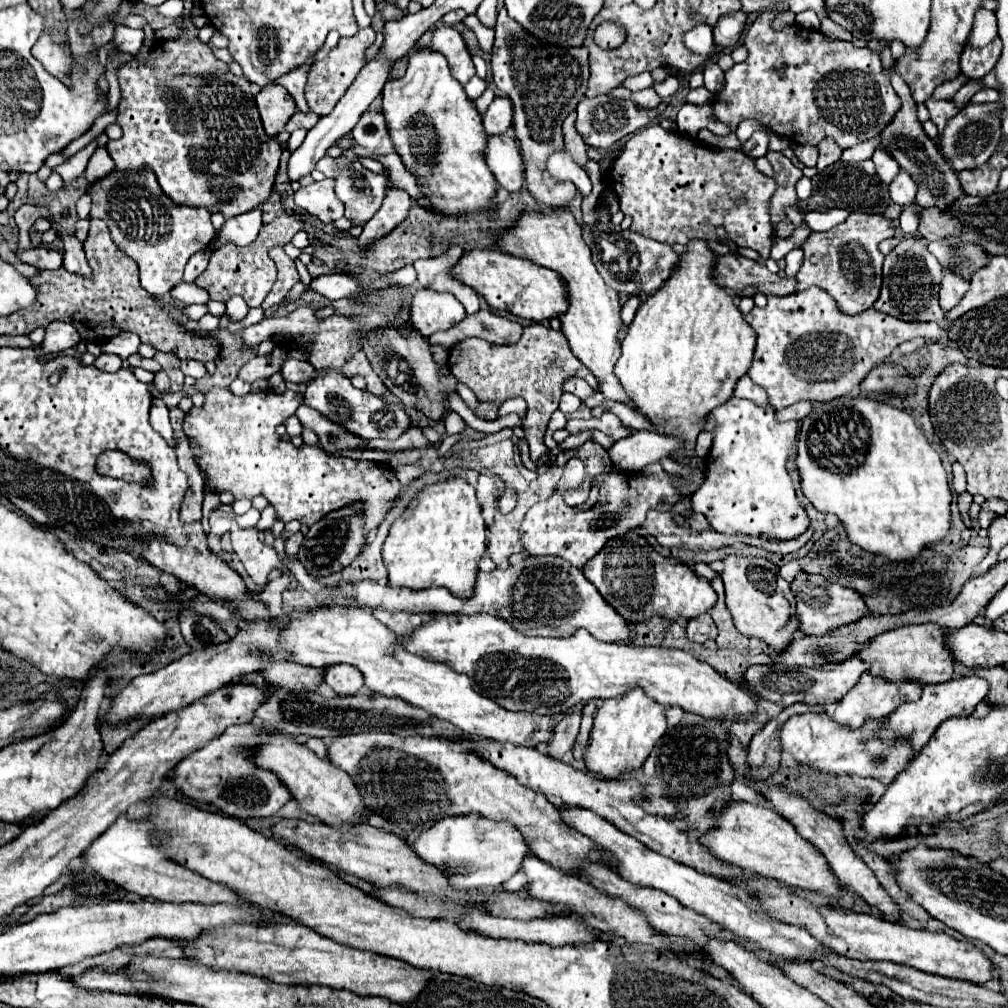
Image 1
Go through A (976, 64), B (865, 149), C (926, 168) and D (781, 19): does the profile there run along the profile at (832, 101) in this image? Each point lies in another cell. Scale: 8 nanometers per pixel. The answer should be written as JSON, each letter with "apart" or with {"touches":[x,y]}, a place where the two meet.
{"A":"apart","B":{"touches":[860,143]},"C":{"touches":[897,95]},"D":{"touches":[776,29]}}

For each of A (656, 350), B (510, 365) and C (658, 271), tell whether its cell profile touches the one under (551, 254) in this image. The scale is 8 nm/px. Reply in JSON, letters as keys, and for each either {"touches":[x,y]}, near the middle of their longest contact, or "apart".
{"A":{"touches":[619,380]},"B":{"touches":[579,359]},"C":{"touches":[595,265]}}

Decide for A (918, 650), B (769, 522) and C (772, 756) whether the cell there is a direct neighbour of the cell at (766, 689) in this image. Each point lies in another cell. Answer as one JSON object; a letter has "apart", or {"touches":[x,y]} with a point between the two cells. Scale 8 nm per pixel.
{"A":{"touches":[862,661]},"B":"apart","C":{"touches":[809,702]}}

